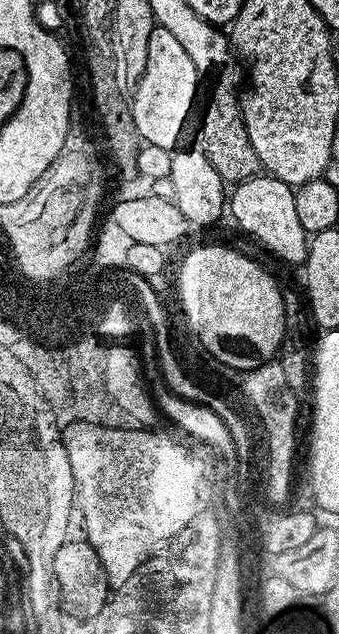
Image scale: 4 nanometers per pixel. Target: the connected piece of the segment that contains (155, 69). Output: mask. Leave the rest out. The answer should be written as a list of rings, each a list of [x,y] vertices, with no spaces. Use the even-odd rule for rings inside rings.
[[[158,27],[149,35],[149,59],[145,63],[145,75],[130,98],[133,123],[137,123],[140,138],[153,147],[174,150],[183,137],[187,120],[197,109],[195,96],[199,93],[199,68],[189,59],[189,51],[181,48],[181,43],[170,31]]]

